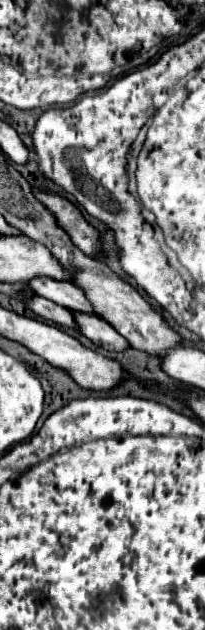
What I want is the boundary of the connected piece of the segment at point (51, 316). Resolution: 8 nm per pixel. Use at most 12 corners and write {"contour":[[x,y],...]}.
{"contour":[[49,299],[27,301],[33,313],[61,327],[79,329],[73,313]]}

